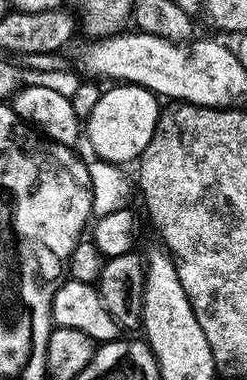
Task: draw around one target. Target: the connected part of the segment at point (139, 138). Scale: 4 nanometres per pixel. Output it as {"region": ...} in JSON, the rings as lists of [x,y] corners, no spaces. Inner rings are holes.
{"region":[[[115,83],[104,88],[94,107],[92,113],[85,120],[85,141],[91,144],[91,149],[96,158],[100,161],[111,162],[112,165],[123,167],[126,161],[138,162],[140,155],[149,147],[149,139],[153,139],[155,128],[159,122],[161,112],[160,98],[150,93],[140,85],[129,85],[126,83]]]}

